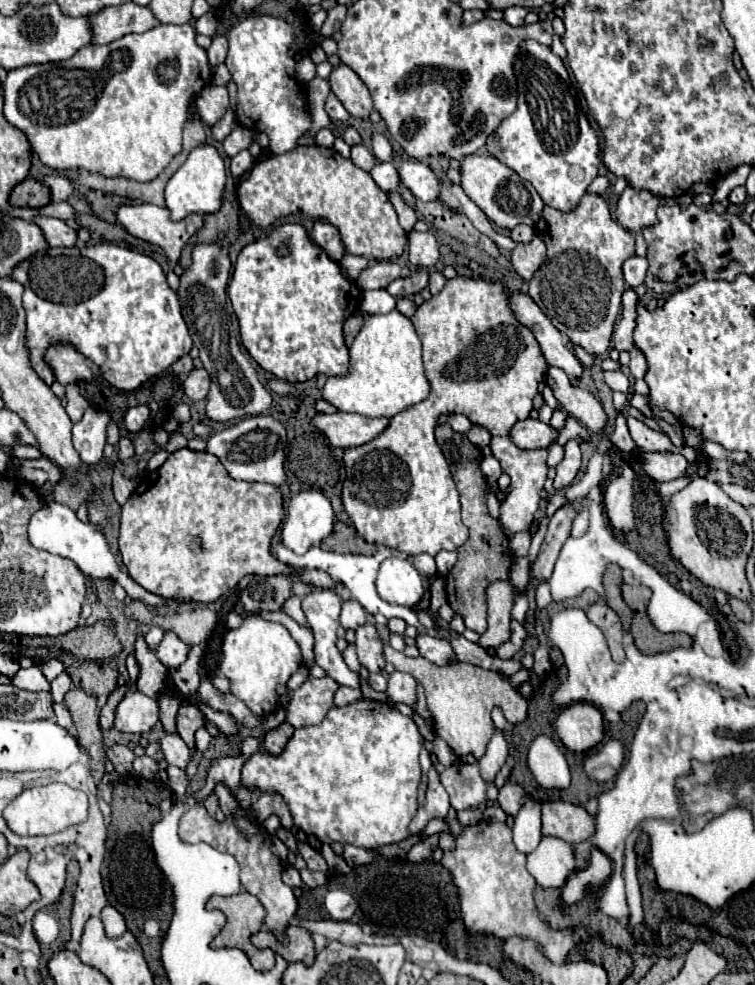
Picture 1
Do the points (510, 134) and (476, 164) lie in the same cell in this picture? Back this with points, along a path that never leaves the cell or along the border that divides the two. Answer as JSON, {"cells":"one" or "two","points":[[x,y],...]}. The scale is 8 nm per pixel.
{"cells":"two","points":[[485,152],[493,155],[504,165],[516,171],[522,179],[529,181],[542,198],[545,206]]}

